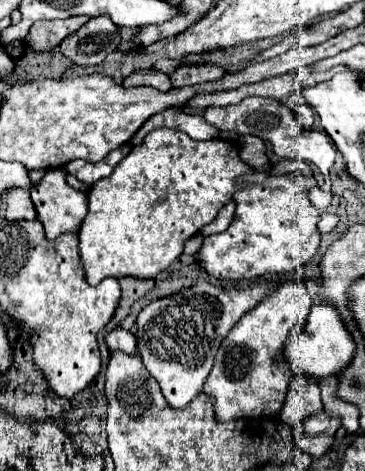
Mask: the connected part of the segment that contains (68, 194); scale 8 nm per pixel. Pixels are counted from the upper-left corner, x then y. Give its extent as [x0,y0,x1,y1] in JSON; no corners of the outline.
[31,169,87,237]

